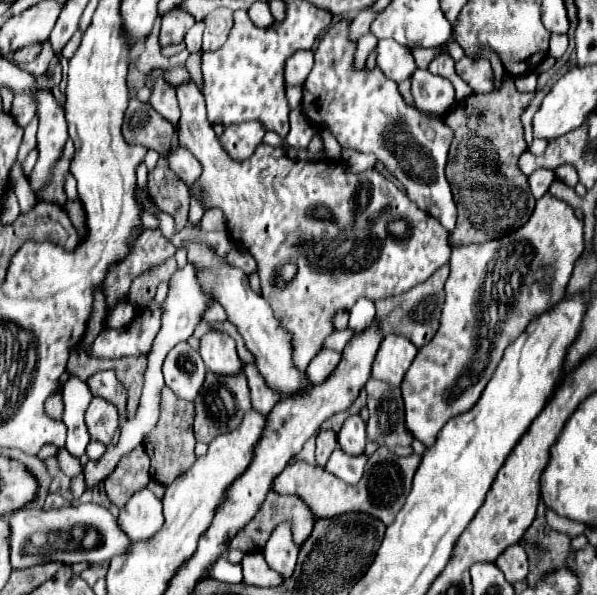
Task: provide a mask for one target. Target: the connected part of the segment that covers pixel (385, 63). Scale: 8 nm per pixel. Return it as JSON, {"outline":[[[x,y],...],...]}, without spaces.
{"outline":[[[382,39],[376,45],[376,67],[382,69],[382,73],[388,79],[402,83],[414,73],[416,63],[412,59],[412,53],[406,47],[390,39]]]}

